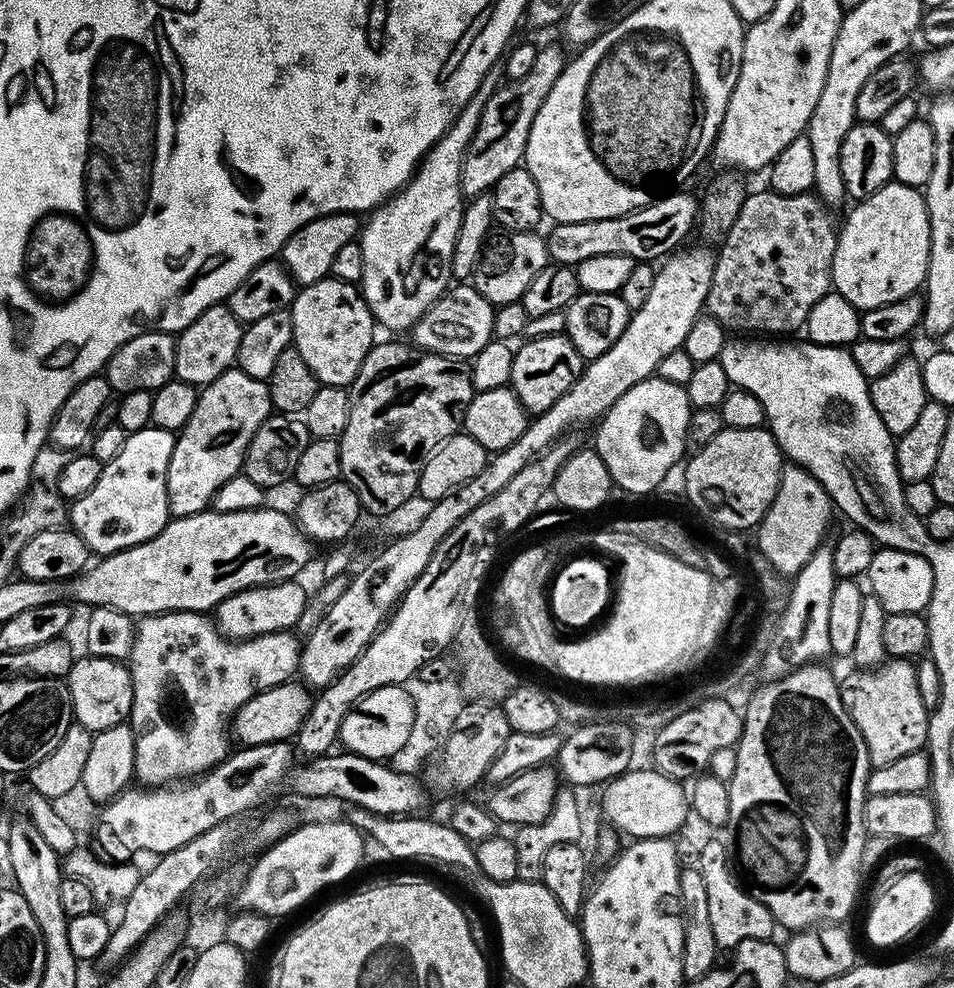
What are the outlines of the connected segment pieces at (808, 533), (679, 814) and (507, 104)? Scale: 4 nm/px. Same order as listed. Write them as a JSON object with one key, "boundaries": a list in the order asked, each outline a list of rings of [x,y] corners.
{"boundaries":[[[[799,466],[785,467],[780,473],[776,497],[758,525],[757,549],[779,573],[795,576],[823,543],[832,516],[834,505],[824,487],[806,469]]],[[[652,768],[638,769],[636,771],[627,771],[621,776],[616,776],[609,781],[600,792],[599,807],[603,819],[617,833],[623,834],[628,838],[637,840],[655,840],[657,838],[668,838],[684,824],[684,819],[690,816],[690,800],[686,795],[686,788],[681,781],[671,780],[669,776],[653,770]]],[[[558,45],[541,47],[534,58],[534,66],[530,66],[526,73],[526,78],[501,83],[490,102],[486,102],[482,118],[478,122],[478,130],[474,130],[474,138],[465,150],[462,161],[460,191],[465,197],[491,192],[502,174],[521,167],[526,142],[530,138],[530,126],[534,126],[534,118],[538,118],[538,110],[542,110],[542,102],[546,102],[546,94],[554,90],[554,82],[558,82],[565,63],[566,55],[564,56]]]]}

